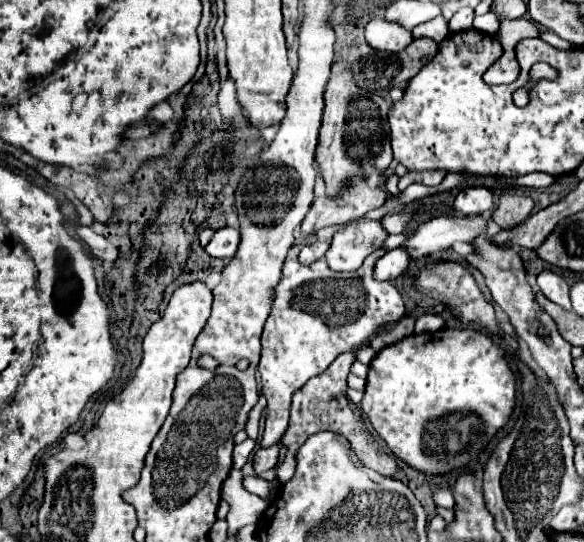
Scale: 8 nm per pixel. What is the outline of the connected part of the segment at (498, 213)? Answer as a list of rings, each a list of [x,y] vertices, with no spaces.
[[[503,194],[493,208],[493,222],[499,228],[513,228],[531,216],[533,200],[529,196]]]

